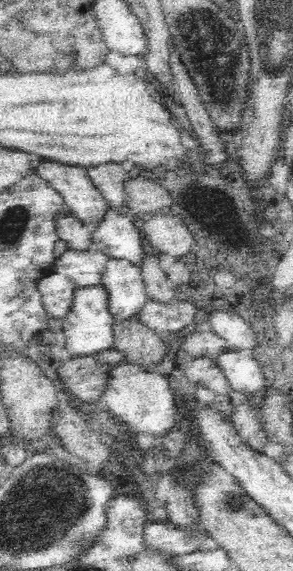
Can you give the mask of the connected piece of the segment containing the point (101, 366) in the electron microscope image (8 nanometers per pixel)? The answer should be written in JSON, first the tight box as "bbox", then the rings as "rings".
{"bbox":[57,347,129,403],"rings":[[[115,347],[95,355],[71,358],[57,371],[65,387],[83,402],[96,403],[110,382],[110,370],[129,364],[127,352]]]}

